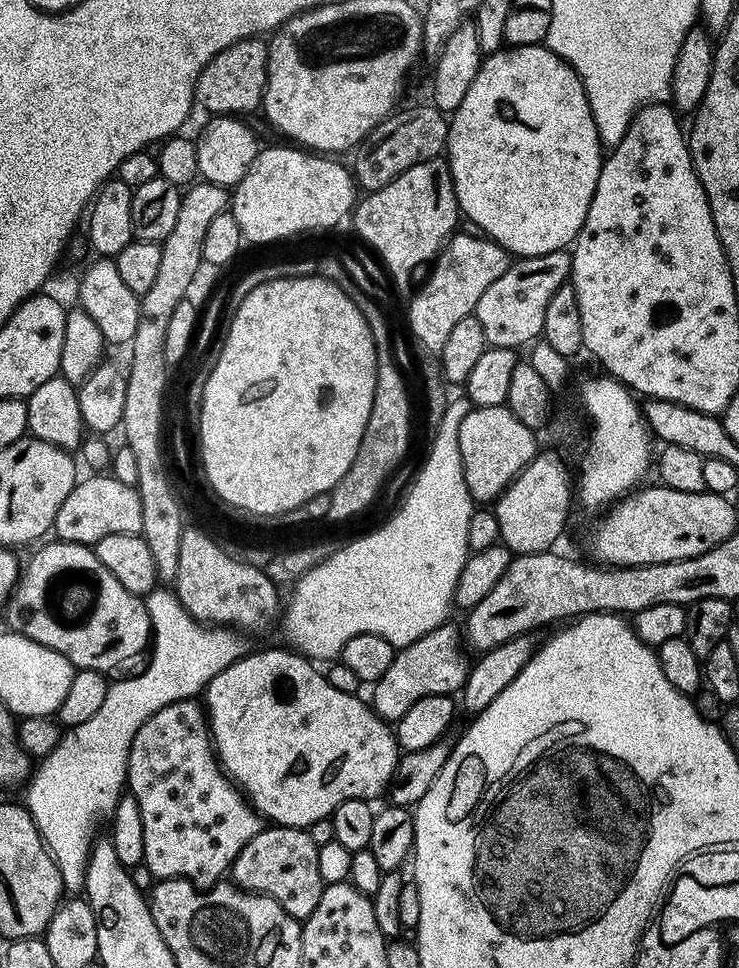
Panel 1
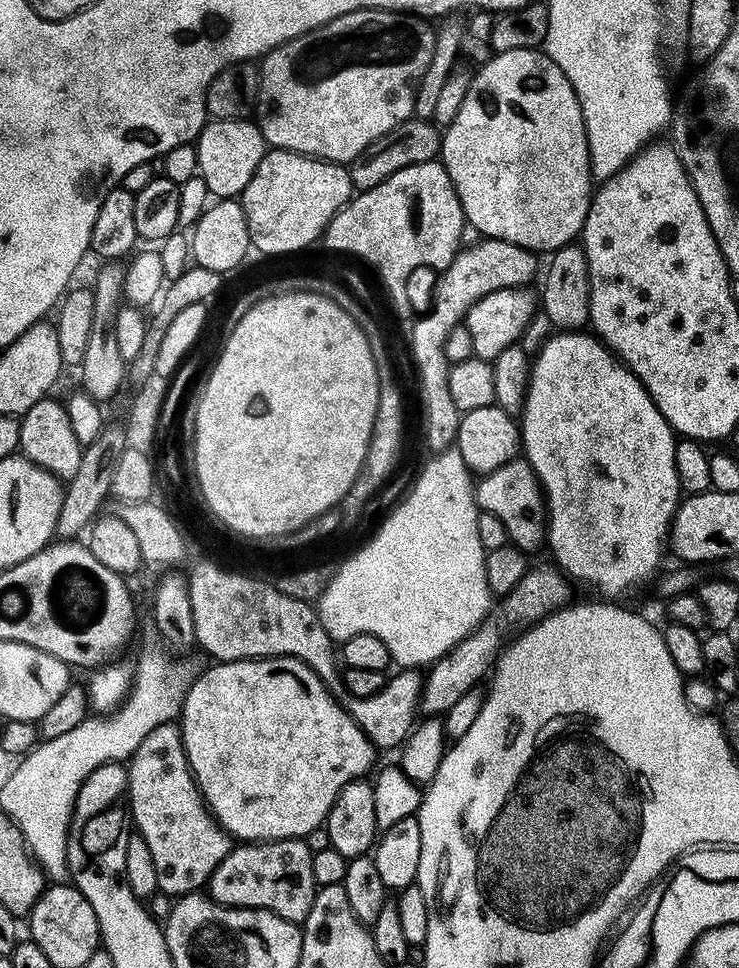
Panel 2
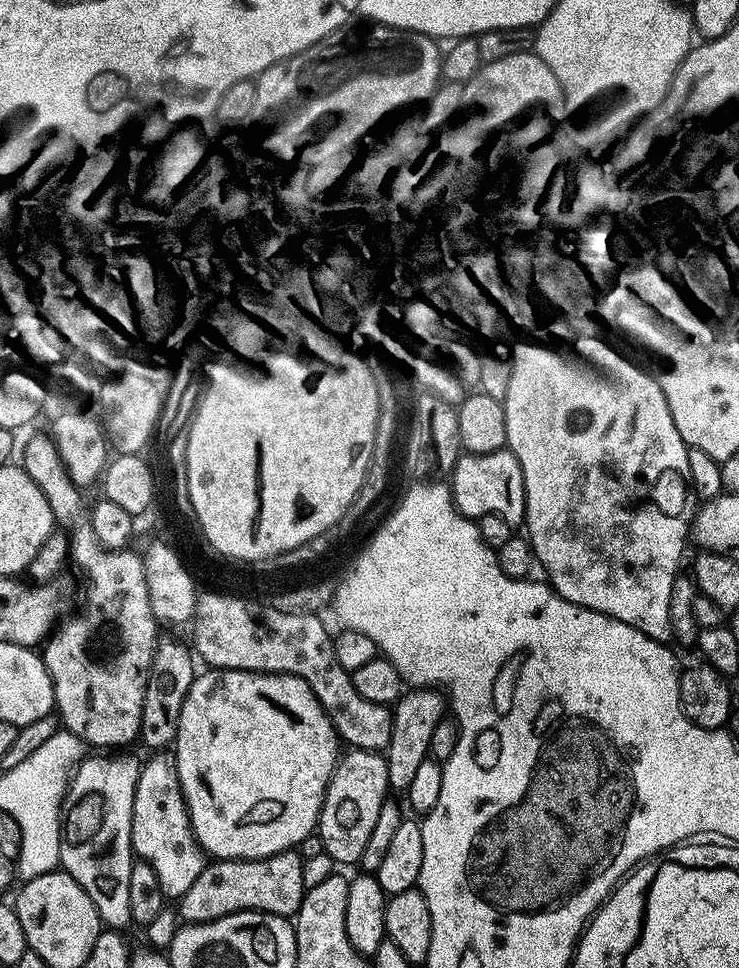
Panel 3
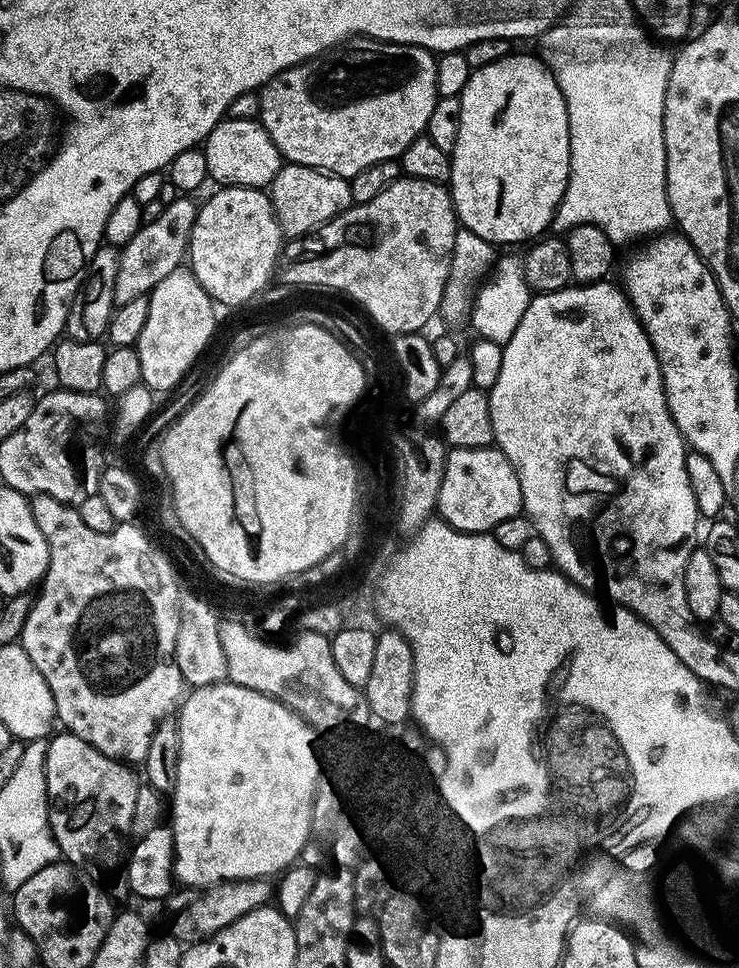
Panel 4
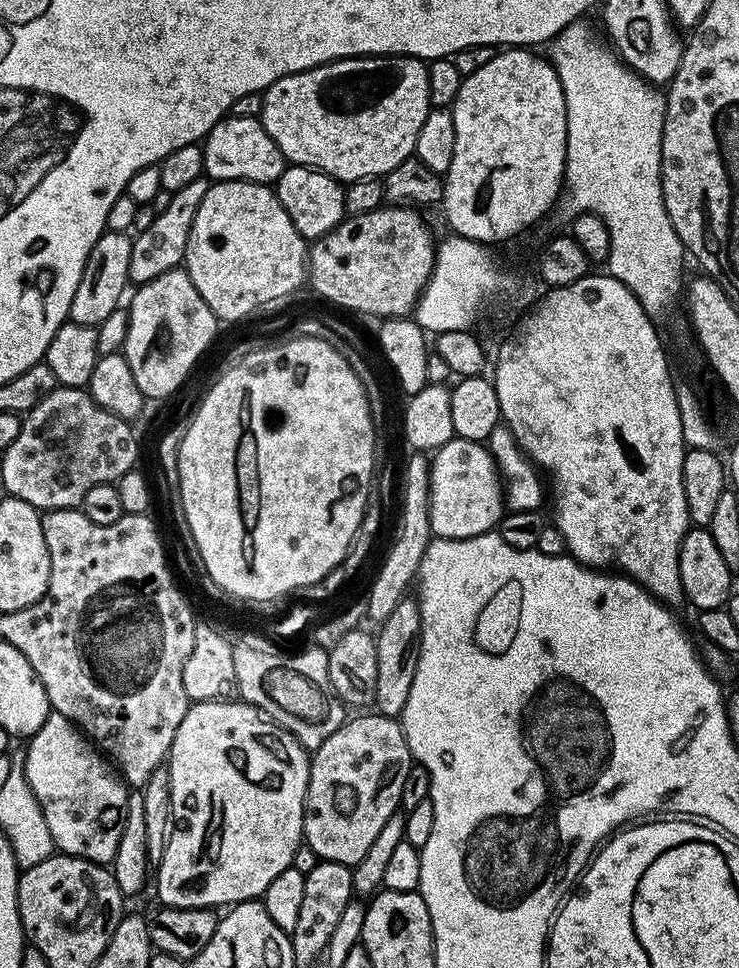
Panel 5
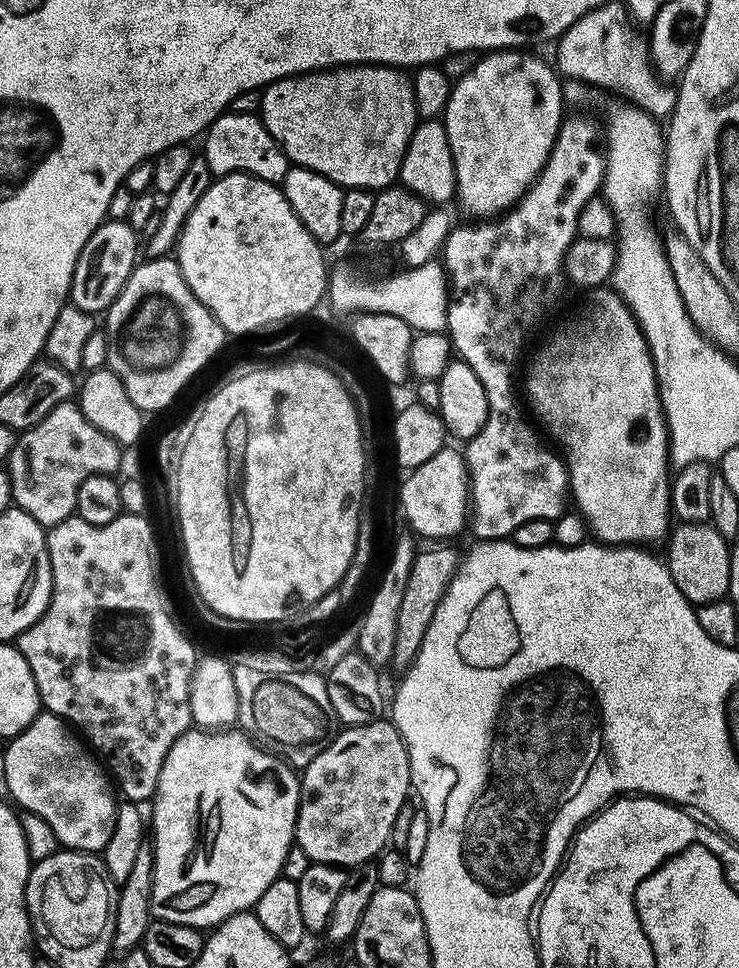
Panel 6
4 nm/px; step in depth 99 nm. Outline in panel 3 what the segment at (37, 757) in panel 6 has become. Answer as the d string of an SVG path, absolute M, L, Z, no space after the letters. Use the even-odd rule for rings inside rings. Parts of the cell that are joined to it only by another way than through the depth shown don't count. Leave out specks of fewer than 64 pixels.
M120 754L92 755L81 760L78 767L73 771L67 793L64 797L62 805L62 827L60 830L60 868L68 872L70 878L74 878L74 882L78 882L78 886L82 886L82 890L86 890L86 894L90 894L90 902L94 902L101 921L109 929L120 930L123 929L123 924L126 926L132 924L132 919L130 918L130 870L132 869L134 859L134 853L132 851L132 811L134 810L134 794L136 793L136 783L140 777L142 760L141 757L138 758L136 756L116 756Z

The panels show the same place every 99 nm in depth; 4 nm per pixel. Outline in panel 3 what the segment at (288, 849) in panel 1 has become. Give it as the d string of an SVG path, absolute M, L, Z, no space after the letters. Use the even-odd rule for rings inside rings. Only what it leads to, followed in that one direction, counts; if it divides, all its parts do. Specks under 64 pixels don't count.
M289 850L261 860L217 860L205 863L194 886L179 897L178 916L190 924L205 924L235 912L269 912L285 918L295 917L305 894L304 861L299 851Z

